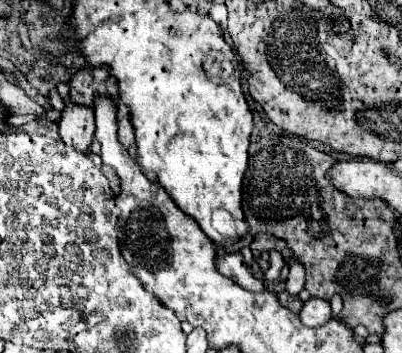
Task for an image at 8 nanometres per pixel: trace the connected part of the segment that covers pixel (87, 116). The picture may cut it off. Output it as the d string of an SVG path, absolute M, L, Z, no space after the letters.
M68 83L66 85L58 85L58 93L64 99L64 111L62 111L62 119L58 123L60 139L66 145L86 153L94 161L94 165L100 167L102 165L100 155L94 155L90 151L92 139L94 139L94 129L96 129L94 111L90 107L86 107L86 105L70 105L70 101L66 101L68 89L70 89Z

